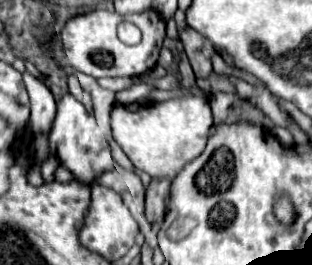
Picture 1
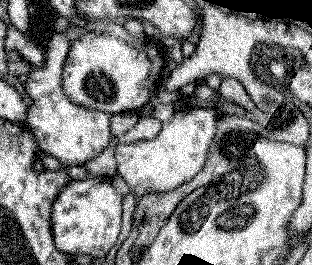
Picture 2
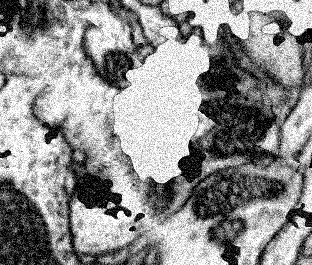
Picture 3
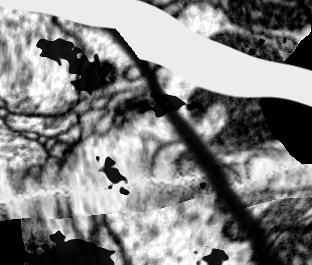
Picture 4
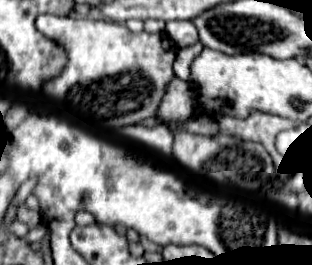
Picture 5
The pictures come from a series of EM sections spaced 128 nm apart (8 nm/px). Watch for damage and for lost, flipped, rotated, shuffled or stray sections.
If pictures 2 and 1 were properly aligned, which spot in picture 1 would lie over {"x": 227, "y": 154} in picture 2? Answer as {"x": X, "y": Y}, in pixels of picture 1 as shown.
{"x": 223, "y": 127}

